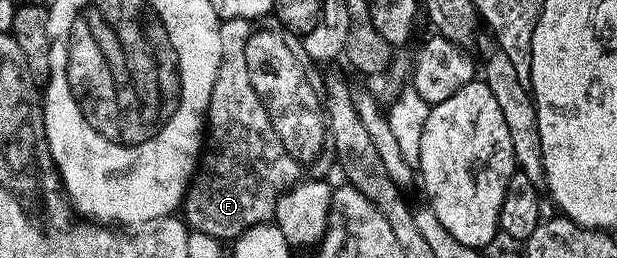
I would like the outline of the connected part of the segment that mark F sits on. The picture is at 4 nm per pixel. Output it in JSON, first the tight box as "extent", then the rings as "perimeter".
{"extent":[181,19,300,241],"perimeter":[[[224,19],[219,24],[221,33],[221,65],[213,85],[211,100],[207,106],[205,120],[205,150],[201,155],[201,166],[193,176],[181,204],[181,215],[191,231],[200,231],[220,241],[234,240],[245,229],[256,227],[258,223],[268,222],[274,216],[275,202],[288,187],[300,182],[297,167],[283,155],[269,121],[255,103],[253,91],[247,81],[245,61],[243,61],[243,37],[249,33],[253,19]]]}

